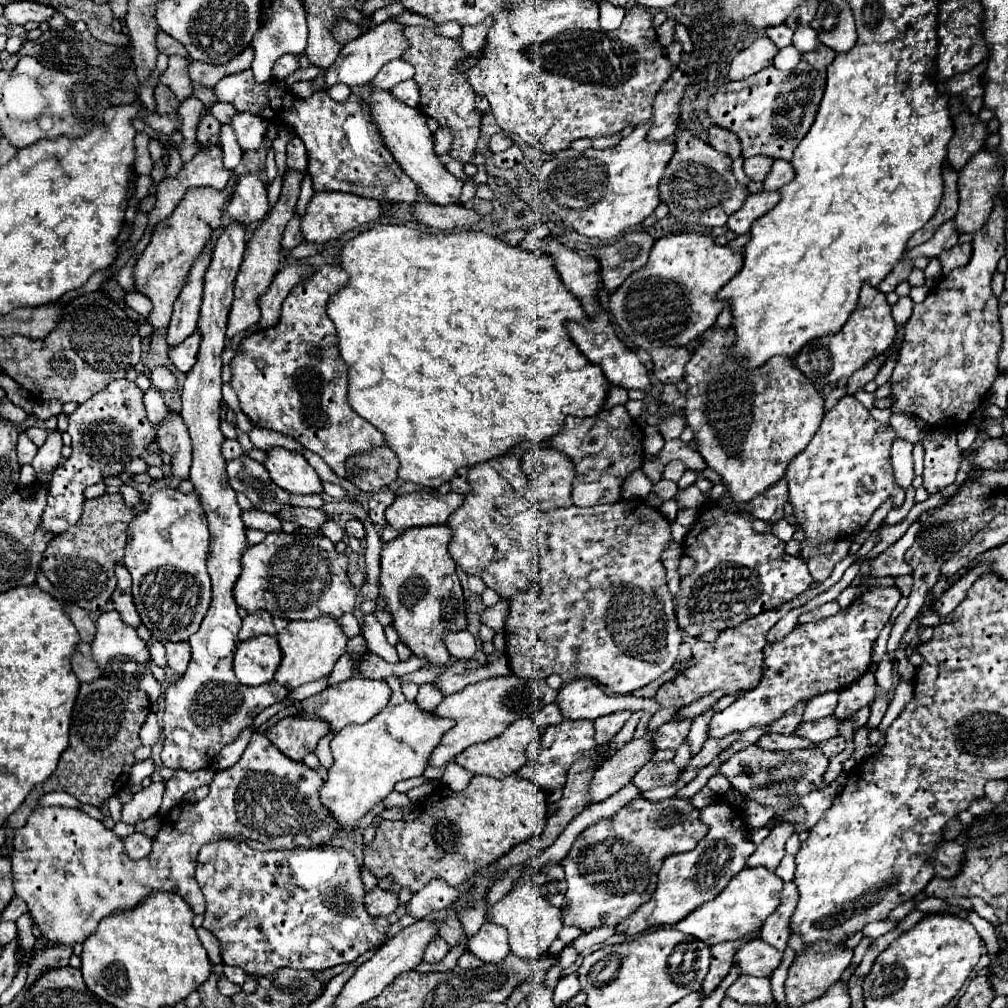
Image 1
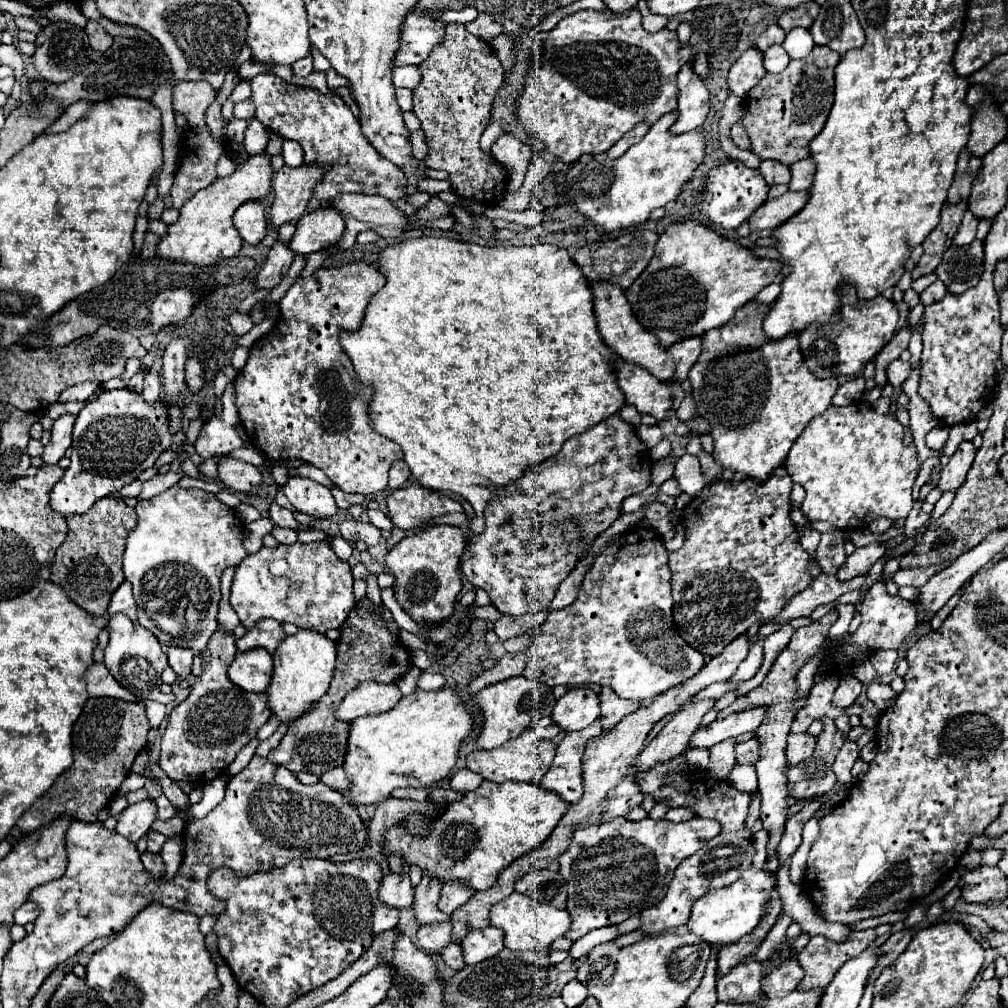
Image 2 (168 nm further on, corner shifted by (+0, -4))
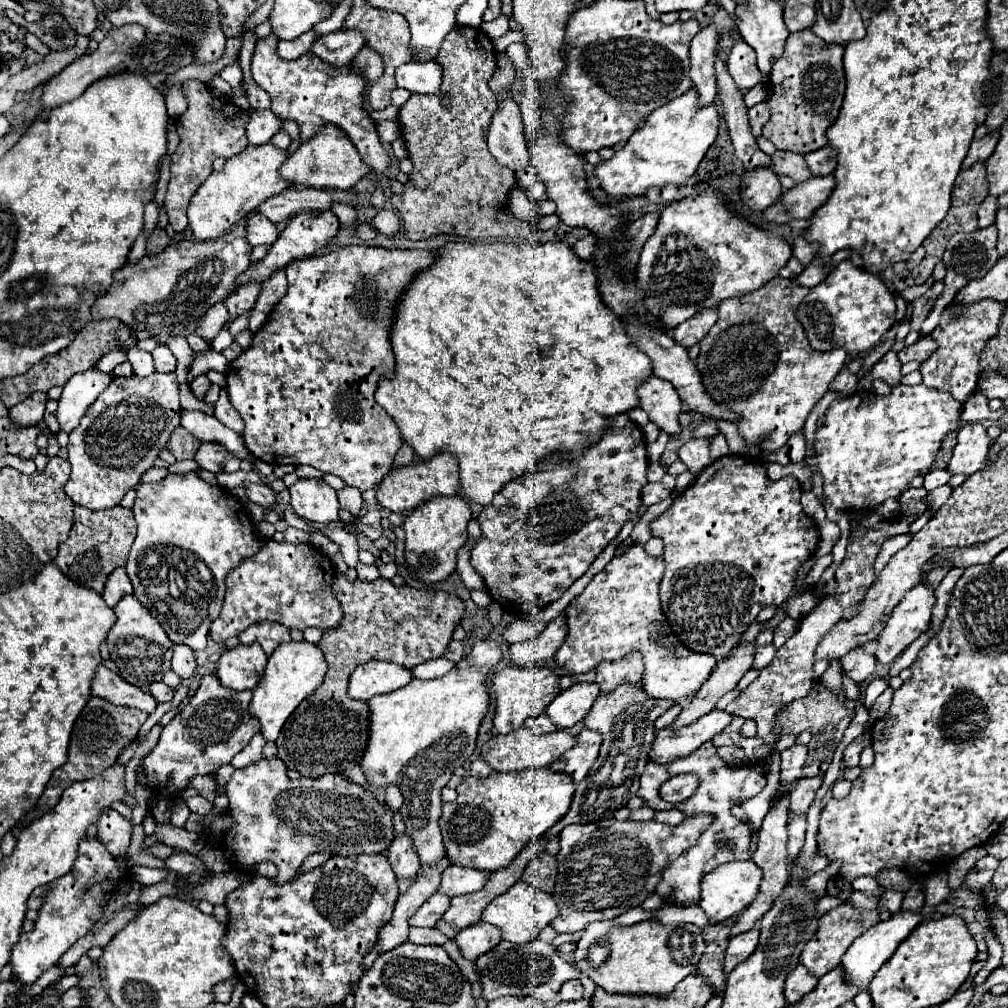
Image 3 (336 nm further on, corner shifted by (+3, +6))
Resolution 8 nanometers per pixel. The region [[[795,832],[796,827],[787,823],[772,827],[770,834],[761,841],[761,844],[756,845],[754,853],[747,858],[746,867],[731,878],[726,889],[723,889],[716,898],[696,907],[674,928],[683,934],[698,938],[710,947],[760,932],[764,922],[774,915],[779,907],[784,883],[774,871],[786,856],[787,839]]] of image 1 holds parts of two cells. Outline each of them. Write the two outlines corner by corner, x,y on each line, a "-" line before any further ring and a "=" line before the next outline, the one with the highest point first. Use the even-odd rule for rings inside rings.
785,824
775,825
770,829
761,844
750,858
747,858
746,867
766,867
767,870
775,871
782,858
786,856
785,844
787,839
796,832
796,827
=
744,867
730,882
726,889
709,902
696,907
695,910
678,922
675,929
698,938
712,947
720,942
732,941
760,932
764,922
776,913
780,903
784,883
766,867

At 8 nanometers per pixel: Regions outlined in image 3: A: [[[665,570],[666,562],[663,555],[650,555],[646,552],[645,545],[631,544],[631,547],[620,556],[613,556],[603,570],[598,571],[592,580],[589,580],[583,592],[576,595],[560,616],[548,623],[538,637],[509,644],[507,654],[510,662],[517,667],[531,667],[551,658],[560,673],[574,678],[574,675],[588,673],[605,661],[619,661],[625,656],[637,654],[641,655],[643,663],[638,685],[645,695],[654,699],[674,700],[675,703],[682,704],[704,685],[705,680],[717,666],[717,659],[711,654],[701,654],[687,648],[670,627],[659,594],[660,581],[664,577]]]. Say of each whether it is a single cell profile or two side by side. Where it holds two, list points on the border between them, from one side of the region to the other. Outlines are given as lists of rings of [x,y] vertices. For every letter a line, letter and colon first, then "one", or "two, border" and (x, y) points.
A: two, border (563, 611), (566, 631), (563, 641), (551, 658)

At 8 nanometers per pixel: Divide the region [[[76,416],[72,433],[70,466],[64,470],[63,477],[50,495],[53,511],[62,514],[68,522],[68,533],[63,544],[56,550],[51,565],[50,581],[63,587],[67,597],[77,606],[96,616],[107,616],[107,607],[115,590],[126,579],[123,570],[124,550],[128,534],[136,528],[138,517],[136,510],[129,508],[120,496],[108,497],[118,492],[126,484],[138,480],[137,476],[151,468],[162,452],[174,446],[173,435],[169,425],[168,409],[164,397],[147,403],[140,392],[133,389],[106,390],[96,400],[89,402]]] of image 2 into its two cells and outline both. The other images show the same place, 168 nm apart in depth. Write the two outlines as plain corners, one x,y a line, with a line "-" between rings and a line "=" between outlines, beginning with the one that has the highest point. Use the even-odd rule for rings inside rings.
128,387
121,390
106,390
82,409
76,416
72,433
70,466
64,470
59,482
55,483
50,495
52,510
62,514
63,517
83,514
101,498
111,494
118,495
123,486
138,480
137,476
151,468
162,452
174,446
174,434
169,425
168,409
165,408
163,396
152,403
147,403
142,393
=
120,496
105,497
83,514
73,514
66,520
67,537
56,550
50,581
61,585
67,597
83,610
96,616
107,616
111,596
126,579
123,570
124,550
128,534
137,526
136,510
129,508

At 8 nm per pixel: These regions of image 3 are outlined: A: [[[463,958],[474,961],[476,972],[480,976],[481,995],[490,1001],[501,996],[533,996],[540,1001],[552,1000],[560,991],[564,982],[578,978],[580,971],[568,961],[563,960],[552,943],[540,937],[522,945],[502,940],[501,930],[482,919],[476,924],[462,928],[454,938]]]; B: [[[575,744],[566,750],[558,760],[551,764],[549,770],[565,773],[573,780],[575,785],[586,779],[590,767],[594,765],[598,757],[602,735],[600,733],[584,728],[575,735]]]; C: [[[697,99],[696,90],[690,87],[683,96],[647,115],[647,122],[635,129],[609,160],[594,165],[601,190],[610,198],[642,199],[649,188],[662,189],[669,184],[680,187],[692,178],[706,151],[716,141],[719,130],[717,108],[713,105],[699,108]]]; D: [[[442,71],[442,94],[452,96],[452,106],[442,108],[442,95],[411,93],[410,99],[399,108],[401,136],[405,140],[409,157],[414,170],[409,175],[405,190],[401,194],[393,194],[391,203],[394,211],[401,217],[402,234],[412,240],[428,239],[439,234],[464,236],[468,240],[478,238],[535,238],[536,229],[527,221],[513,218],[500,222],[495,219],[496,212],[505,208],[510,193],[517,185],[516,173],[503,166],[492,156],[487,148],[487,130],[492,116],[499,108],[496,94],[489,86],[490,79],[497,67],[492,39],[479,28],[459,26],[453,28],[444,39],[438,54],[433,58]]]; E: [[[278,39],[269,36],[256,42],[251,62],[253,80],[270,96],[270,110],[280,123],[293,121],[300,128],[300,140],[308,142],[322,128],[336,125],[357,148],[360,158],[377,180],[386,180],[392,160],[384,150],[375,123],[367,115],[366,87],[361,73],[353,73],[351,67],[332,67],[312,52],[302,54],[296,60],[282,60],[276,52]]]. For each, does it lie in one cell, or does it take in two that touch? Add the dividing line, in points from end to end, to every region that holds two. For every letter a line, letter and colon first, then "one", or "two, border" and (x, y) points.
A: two, border (502, 940), (482, 953), (474, 961)
B: one
C: one
D: one
E: one

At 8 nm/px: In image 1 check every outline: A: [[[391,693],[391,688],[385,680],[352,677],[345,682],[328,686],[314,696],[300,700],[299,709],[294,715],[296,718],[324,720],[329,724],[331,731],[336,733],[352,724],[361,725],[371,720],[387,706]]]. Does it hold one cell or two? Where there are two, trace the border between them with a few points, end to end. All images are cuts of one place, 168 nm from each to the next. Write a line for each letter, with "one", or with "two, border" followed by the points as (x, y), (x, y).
A: one

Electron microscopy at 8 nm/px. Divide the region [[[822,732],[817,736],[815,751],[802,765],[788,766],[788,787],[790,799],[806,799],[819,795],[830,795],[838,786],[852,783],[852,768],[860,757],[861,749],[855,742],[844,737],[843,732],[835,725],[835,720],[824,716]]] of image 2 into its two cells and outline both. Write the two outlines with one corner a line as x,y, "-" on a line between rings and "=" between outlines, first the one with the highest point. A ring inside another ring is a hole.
824,716
822,732
817,736
815,751
802,765
788,766
788,787
790,799
806,799
819,795
830,795
838,788
838,781
832,764
845,743
843,732
835,720
=
845,738
845,743
837,753
837,759
832,764
833,771
838,781
838,786
852,783
852,768
856,760
860,757
861,749
855,742

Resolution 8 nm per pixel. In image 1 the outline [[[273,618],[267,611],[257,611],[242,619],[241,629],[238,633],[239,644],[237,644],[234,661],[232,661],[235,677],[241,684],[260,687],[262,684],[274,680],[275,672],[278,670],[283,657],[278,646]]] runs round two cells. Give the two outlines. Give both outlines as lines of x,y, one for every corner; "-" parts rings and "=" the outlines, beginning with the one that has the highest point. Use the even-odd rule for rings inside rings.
267,611
248,614
246,618
242,619
241,629
238,633
239,641
249,640
249,638
260,636
260,634
277,635
276,628
273,626
273,618
=
260,634
239,641
232,667
235,677
246,686
260,687
274,680
275,672
283,660
276,635

